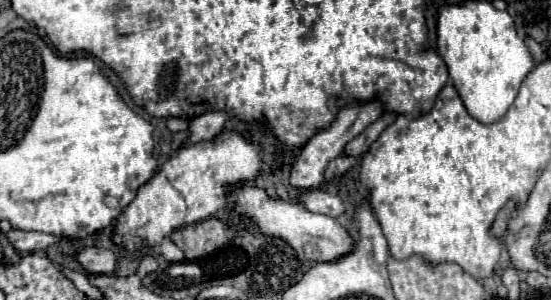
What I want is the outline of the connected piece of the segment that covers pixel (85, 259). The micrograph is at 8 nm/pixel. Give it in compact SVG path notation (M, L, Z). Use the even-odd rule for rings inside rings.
M85 247L79 257L77 257L79 265L83 265L83 269L87 273L107 273L111 275L117 267L117 257L113 255L113 251L109 249L99 249L99 247Z

